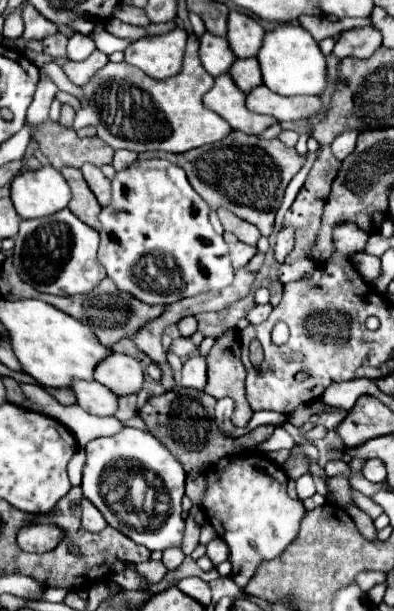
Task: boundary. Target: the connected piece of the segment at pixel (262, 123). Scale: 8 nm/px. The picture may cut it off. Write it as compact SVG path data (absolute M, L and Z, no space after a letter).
M222 74L216 78L210 92L204 96L204 104L222 116L234 130L256 134L260 136L266 128L276 124L272 116L262 116L256 112L250 112L246 108L246 94L238 90L238 86L232 82L230 74Z

